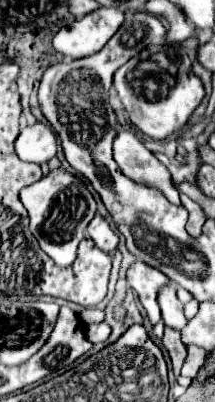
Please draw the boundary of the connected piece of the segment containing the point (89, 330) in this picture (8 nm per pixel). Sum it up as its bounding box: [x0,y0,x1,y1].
[86,322,111,344]

